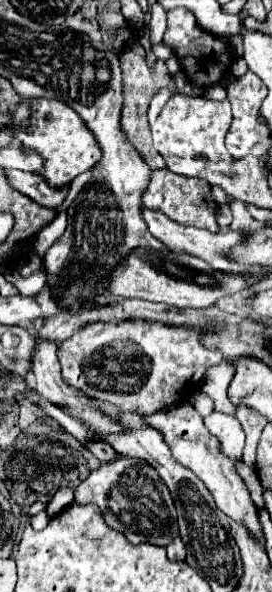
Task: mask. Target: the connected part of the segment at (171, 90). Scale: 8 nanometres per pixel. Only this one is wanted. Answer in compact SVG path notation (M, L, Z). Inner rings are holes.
M170 83L167 87L160 90L152 99L149 110L147 113L148 121L155 122L158 114L160 114L162 108L165 106L167 101L176 93L176 89L173 83Z

